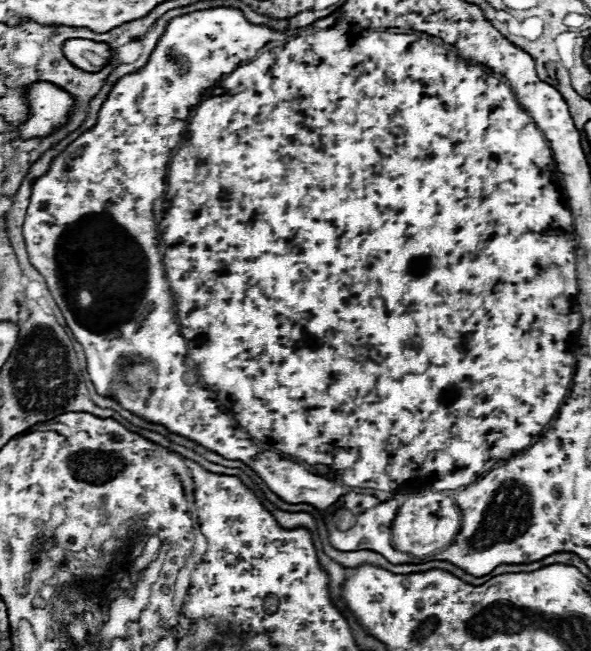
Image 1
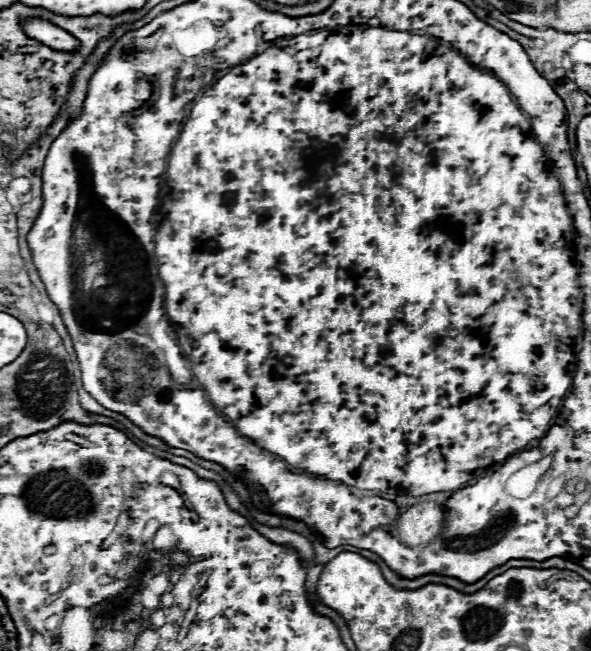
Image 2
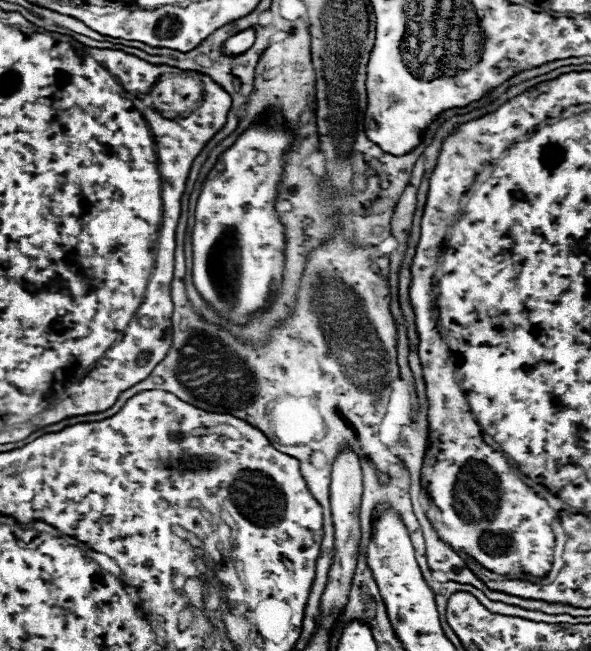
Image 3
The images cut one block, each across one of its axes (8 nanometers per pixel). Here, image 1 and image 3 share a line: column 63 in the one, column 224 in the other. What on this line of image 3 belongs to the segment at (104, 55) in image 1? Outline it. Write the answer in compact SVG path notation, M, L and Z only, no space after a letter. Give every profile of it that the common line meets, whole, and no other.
M252 28L242 30L242 32L238 32L238 34L234 34L232 38L226 40L224 52L230 54L230 56L238 56L240 52L246 52L254 44L254 40L256 40L256 32Z

